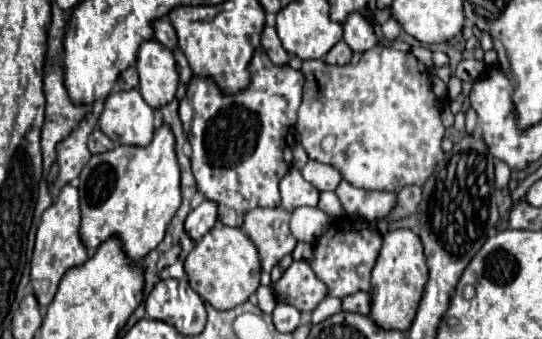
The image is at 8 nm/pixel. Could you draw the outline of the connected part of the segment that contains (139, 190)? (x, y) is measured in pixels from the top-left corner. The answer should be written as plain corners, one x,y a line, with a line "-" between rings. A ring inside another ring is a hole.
162,124
160,128
156,128
156,130
154,130
154,136
152,136
152,142
150,142
148,146
116,146
116,148
112,148
110,152
94,154
94,156
88,160
88,164
82,168
82,172
80,172
78,178
80,178
78,190
80,190
80,208
82,208
80,238
82,238
82,242
86,244
86,248
88,248
88,250
96,250
106,238
118,234
118,236
122,238
122,242
124,242
124,252
126,252
130,258
134,258
134,262
142,260
150,250
154,250
154,248
162,242
164,232
166,232
166,226
170,224
174,212
176,212
178,206
180,206
180,168
178,168
178,160
176,160
176,138
174,138
174,134
172,134
172,128
170,128
168,124

